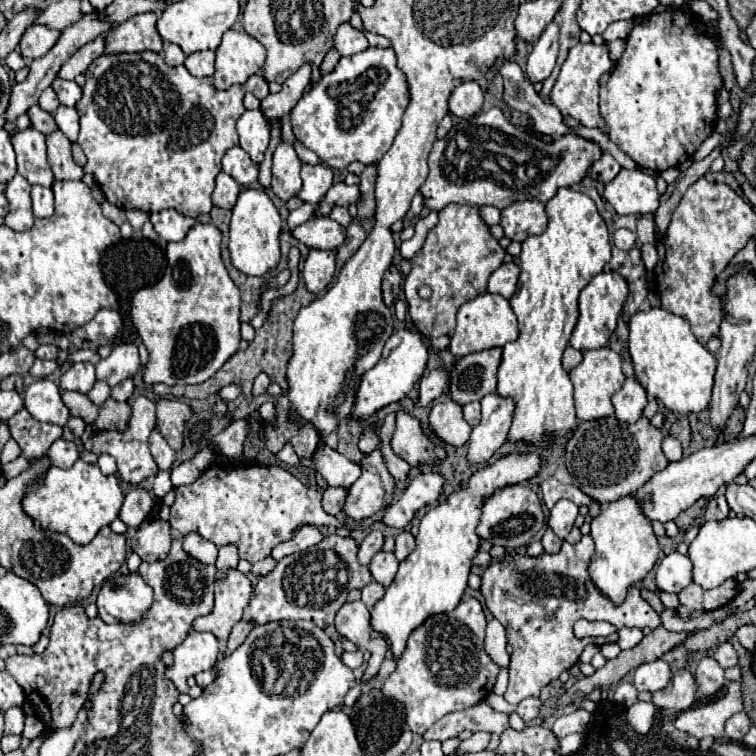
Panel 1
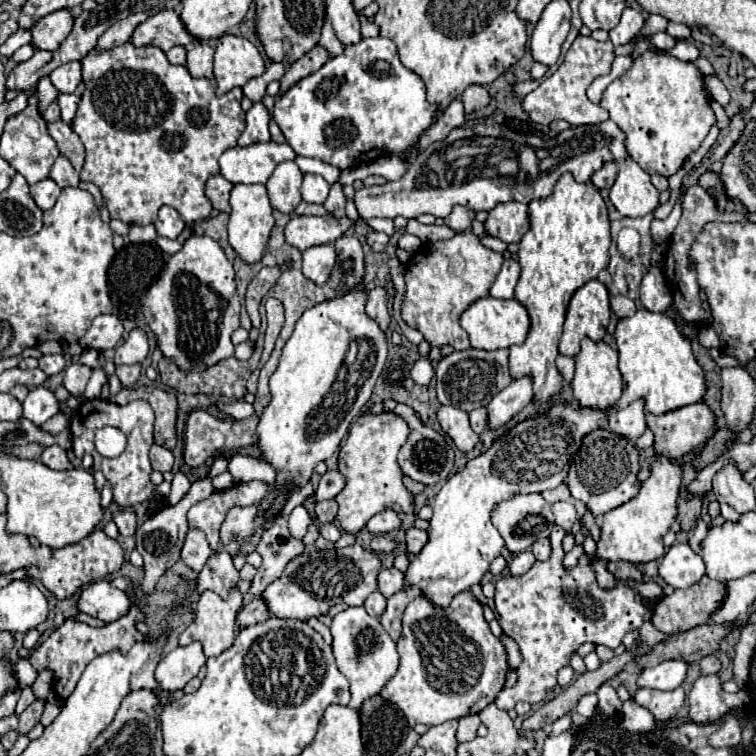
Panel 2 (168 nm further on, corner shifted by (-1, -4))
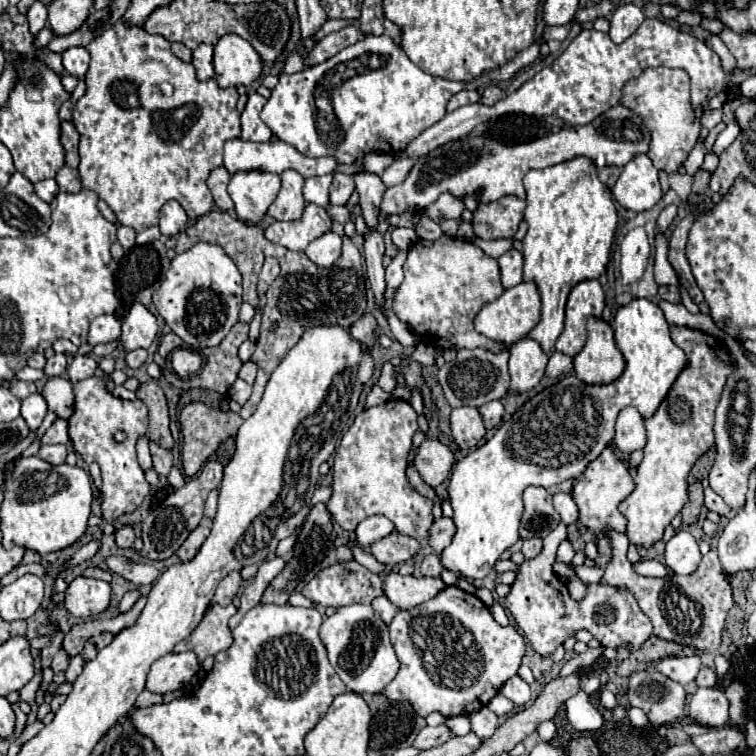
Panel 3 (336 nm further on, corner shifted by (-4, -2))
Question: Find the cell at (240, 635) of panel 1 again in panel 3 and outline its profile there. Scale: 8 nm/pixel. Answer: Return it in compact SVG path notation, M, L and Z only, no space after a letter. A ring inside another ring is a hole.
M315 504L311 508L305 524L301 526L301 530L297 534L297 542L293 546L293 558L287 560L285 568L267 586L267 590L265 590L263 598L261 598L261 604L287 604L291 592L297 588L301 578L305 578L309 572L313 572L325 560L325 556L331 550L333 550L333 522L331 522L331 514L325 508L325 504Z

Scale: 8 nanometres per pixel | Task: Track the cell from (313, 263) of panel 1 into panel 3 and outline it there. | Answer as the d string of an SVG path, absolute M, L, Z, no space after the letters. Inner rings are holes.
M325 232L307 246L305 254L317 266L331 266L341 256L341 236L337 236L335 232Z

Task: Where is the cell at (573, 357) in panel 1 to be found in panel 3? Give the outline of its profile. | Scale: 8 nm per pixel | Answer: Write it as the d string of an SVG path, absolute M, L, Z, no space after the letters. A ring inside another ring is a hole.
M551 352L549 356L549 364L545 368L545 376L553 376L559 378L563 374L569 374L573 370L573 358L561 354L561 352Z

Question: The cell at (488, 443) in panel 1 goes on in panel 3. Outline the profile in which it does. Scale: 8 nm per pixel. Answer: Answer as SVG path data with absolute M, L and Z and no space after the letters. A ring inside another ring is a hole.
M523 336L521 340L509 346L509 374L511 374L511 390L525 392L539 384L545 374L545 362L549 356L541 350L539 342Z

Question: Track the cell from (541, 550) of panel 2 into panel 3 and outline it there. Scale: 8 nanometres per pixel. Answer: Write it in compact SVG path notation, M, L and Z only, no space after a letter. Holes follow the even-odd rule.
M525 538L521 552L525 558L535 558L541 552L541 546L543 546L541 538Z

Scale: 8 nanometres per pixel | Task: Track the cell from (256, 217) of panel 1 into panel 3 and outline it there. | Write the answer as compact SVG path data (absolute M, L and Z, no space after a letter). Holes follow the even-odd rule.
M247 170L233 174L229 182L229 194L235 202L235 210L239 220L247 222L261 222L271 206L273 198L277 196L281 186L279 174Z

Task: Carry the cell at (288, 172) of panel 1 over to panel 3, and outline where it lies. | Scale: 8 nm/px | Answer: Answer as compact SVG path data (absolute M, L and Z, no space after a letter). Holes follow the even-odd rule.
M285 170L281 174L281 190L273 204L269 206L267 214L275 220L297 220L305 210L305 200L301 194L303 176L295 170Z

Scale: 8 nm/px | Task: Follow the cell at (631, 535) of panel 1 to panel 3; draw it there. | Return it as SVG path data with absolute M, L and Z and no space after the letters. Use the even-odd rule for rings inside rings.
M671 326L673 342L685 352L687 366L681 370L657 412L645 420L647 444L643 462L637 466L635 490L621 502L619 510L627 518L627 538L637 546L653 546L663 536L663 528L687 502L687 474L701 454L713 448L713 414L719 404L727 376L733 372L733 358L727 346L701 330Z

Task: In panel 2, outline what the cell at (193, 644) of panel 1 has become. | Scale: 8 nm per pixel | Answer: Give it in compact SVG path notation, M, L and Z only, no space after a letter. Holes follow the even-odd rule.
M200 642L188 646L178 646L166 654L156 668L156 682L162 690L180 690L184 688L206 664L206 654Z

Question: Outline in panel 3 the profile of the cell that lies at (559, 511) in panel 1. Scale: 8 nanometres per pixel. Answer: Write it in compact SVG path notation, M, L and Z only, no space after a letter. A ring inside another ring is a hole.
M557 492L557 494L553 494L553 506L555 506L555 510L559 512L561 522L565 522L565 524L577 522L577 518L579 518L579 508L577 508L577 504L575 504L575 500L573 500L571 494L567 494L567 492Z

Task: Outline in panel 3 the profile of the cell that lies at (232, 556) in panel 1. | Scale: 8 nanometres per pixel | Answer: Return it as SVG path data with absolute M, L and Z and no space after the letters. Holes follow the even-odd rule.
M233 572L233 574L227 574L221 582L219 582L219 588L213 596L213 604L219 604L219 606L229 606L231 600L235 598L237 590L241 586L241 576L239 572Z

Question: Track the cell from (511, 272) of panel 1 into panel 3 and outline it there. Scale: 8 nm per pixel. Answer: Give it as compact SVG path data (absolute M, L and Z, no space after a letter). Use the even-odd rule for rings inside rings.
M515 248L507 250L499 258L499 266L501 266L503 288L511 288L511 286L517 286L519 282L523 282L523 254L519 250L515 250Z

